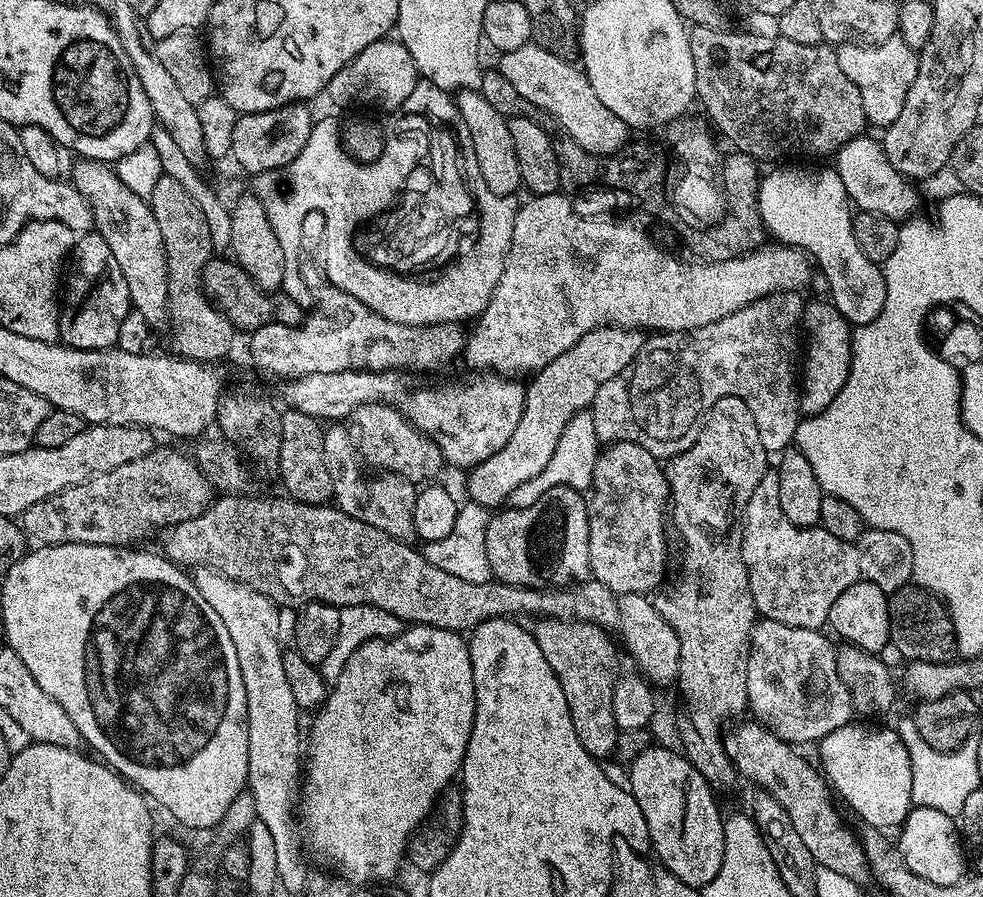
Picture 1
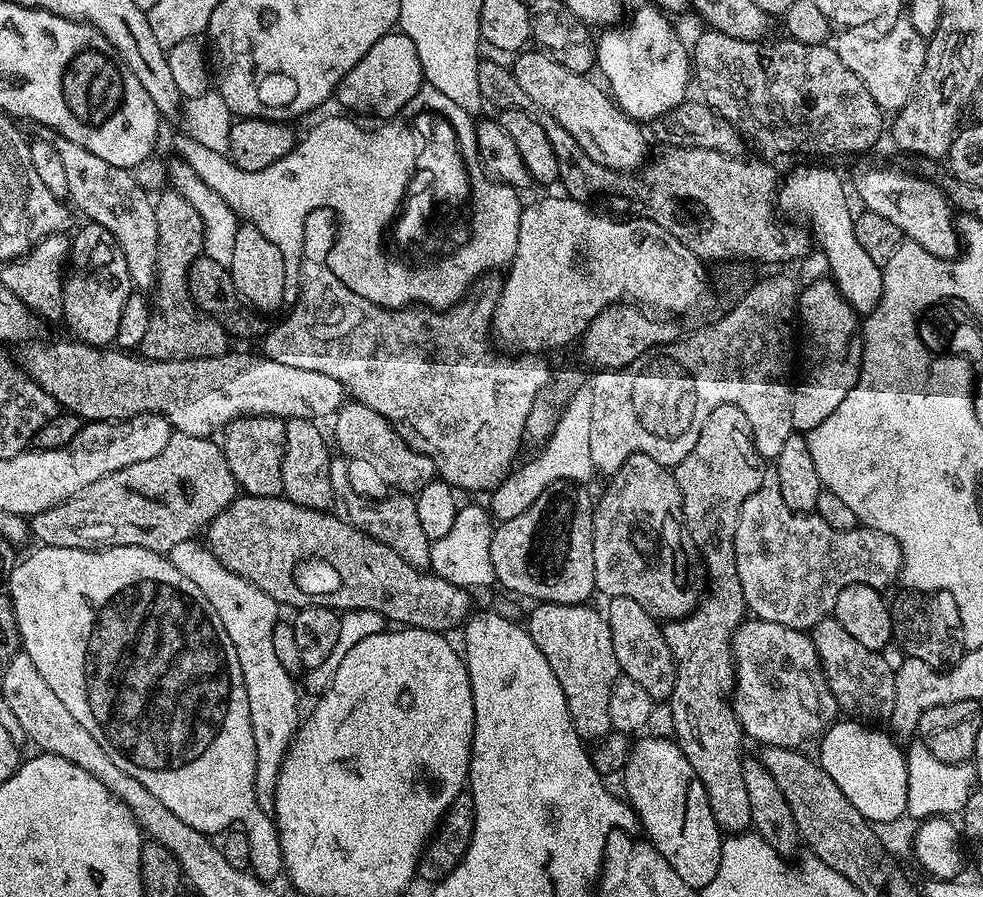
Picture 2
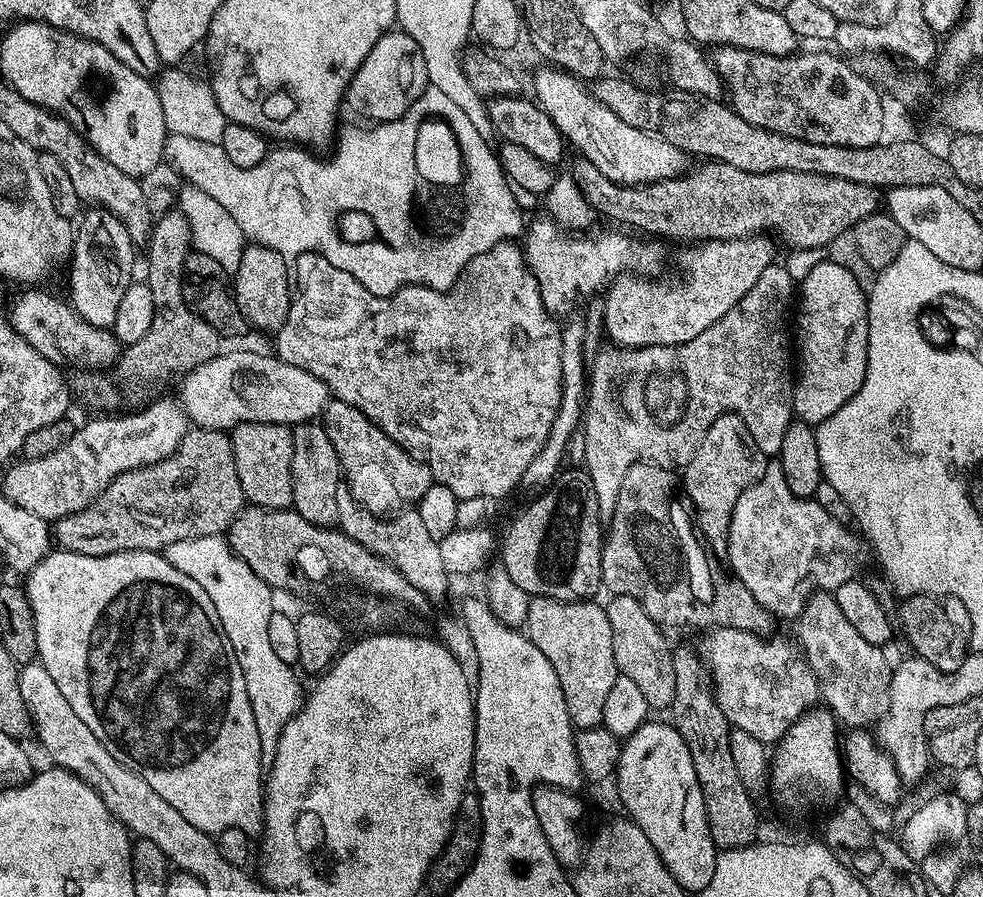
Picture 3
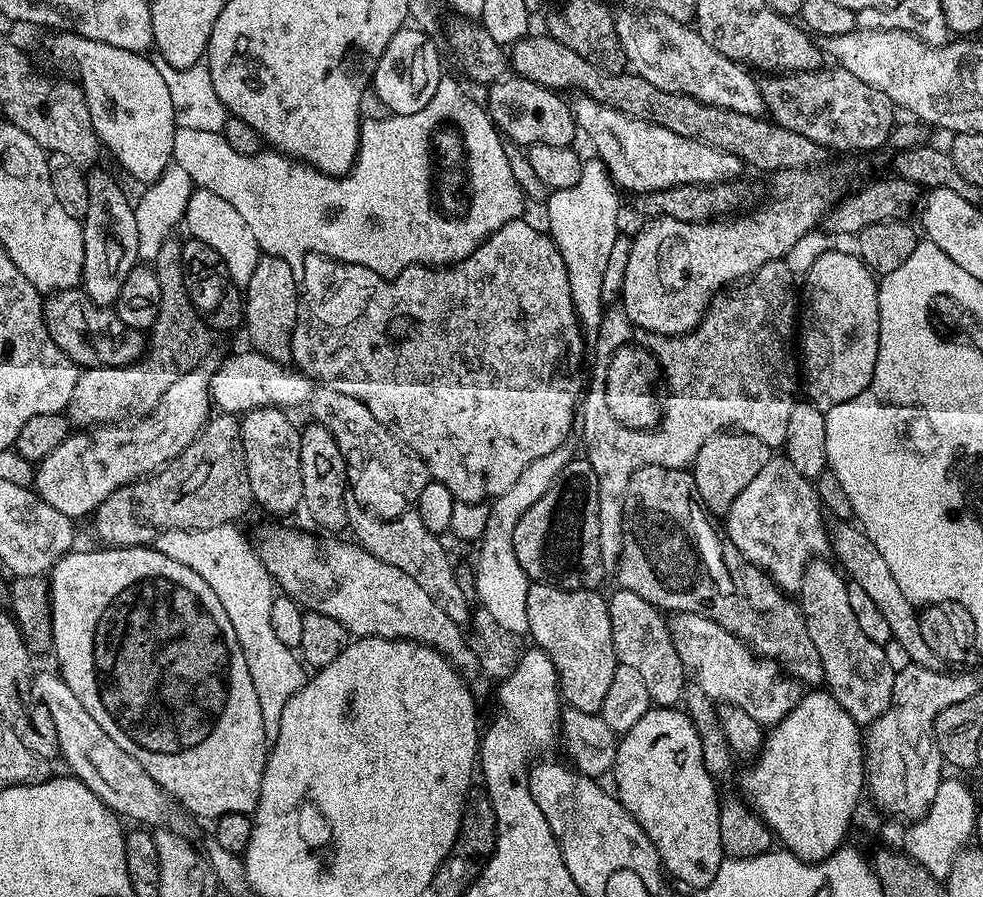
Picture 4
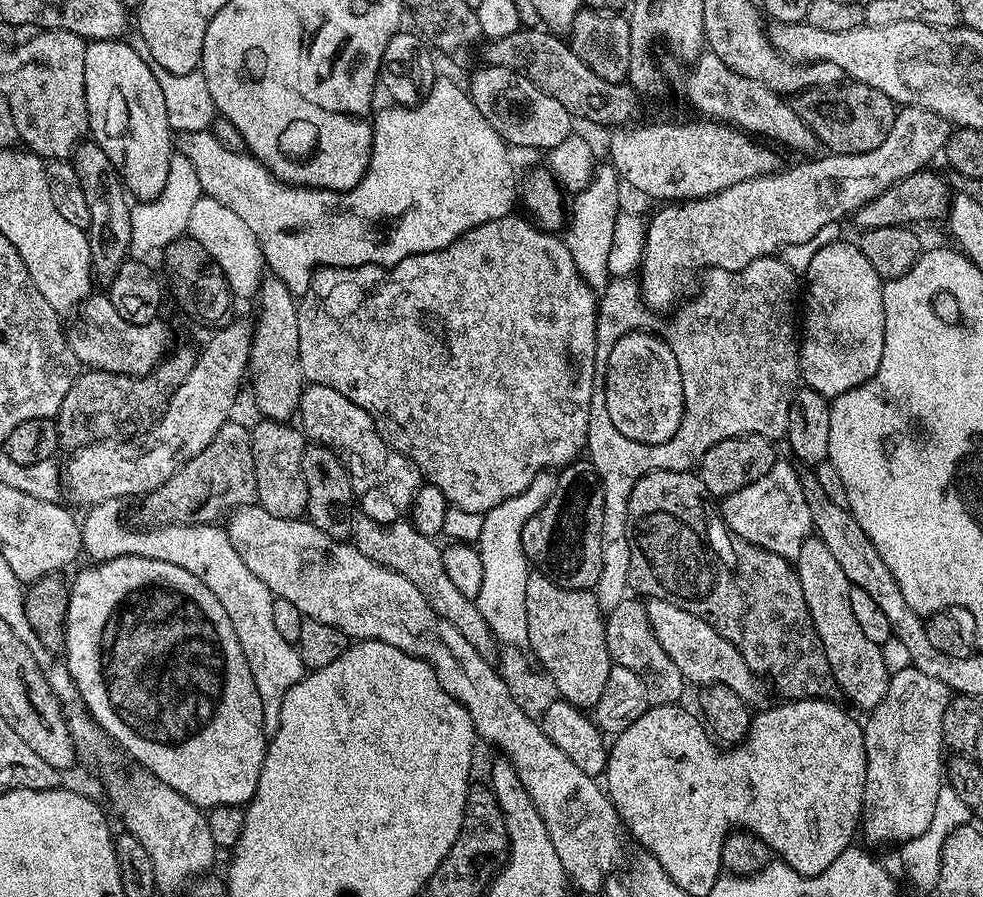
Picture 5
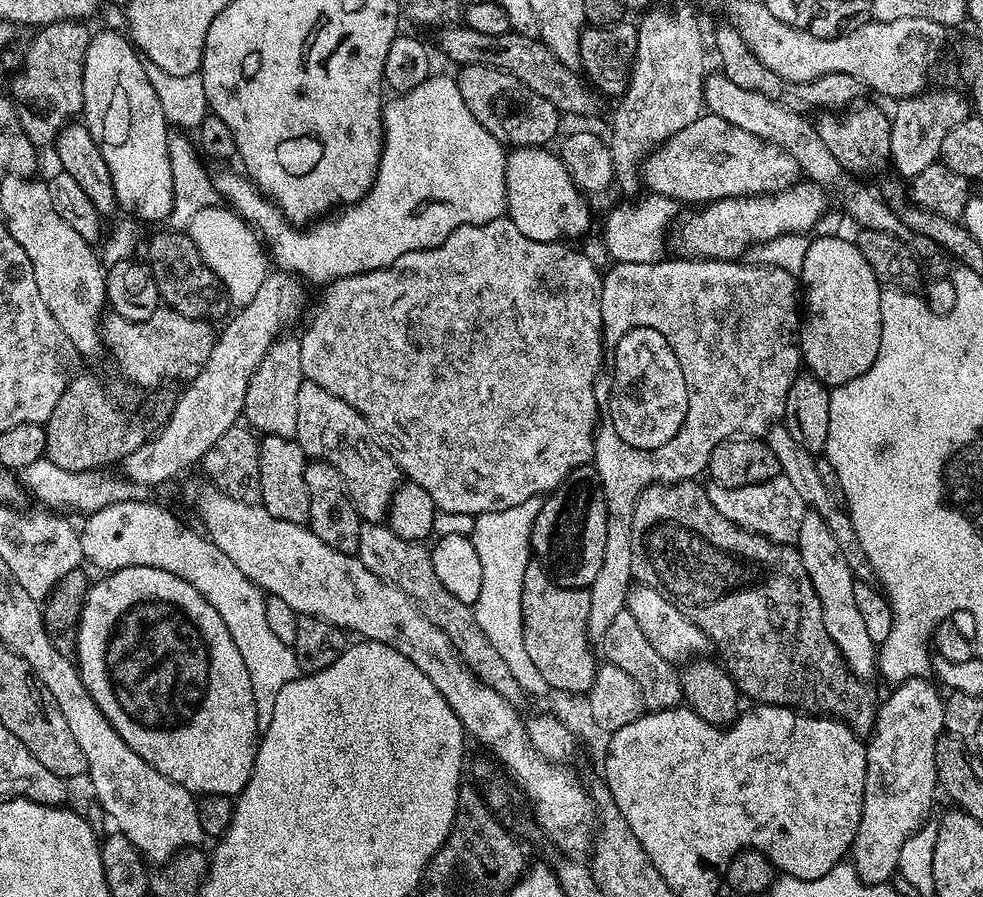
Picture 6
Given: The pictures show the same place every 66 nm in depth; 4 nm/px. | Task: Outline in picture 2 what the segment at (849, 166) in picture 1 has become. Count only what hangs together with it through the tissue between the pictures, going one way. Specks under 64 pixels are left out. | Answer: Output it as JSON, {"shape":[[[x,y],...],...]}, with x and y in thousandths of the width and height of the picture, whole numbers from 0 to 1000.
{"shape":[[[883,187],[871,196],[871,219],[879,226],[878,231],[884,236],[894,239],[914,252],[927,271],[938,274],[946,283],[950,283],[959,290],[972,290],[979,280],[979,268],[975,262],[975,245],[970,237],[969,229],[960,217],[959,208],[948,206],[947,200],[935,194],[927,196],[924,192],[915,192],[911,187]]]}

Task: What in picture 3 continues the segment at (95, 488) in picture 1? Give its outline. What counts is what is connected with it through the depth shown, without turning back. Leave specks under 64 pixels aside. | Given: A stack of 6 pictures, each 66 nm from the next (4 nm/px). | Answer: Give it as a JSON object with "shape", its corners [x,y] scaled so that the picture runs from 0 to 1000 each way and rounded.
{"shape":[[[196,476],[172,508],[156,517],[125,526],[86,566],[56,581],[55,602],[66,615],[89,620],[107,620],[117,615],[163,615],[189,600],[231,594],[236,580],[248,565],[248,547],[246,537],[242,537],[233,483],[218,477]]]}

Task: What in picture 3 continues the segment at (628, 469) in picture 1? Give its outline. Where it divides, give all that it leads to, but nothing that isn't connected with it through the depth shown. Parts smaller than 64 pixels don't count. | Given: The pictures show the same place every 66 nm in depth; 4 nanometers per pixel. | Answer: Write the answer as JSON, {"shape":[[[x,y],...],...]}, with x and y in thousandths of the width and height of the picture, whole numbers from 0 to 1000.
{"shape":[[[652,515],[637,524],[629,560],[621,573],[623,585],[620,589],[617,585],[616,589],[612,613],[611,652],[615,657],[620,656],[623,664],[645,667],[655,676],[657,685],[661,685],[661,689],[672,698],[681,696],[682,699],[688,700],[691,696],[698,695],[700,682],[704,682],[710,695],[720,696],[719,698],[754,700],[756,705],[770,707],[784,706],[787,695],[785,683],[779,681],[762,660],[754,659],[753,664],[732,664],[728,669],[728,647],[724,643],[724,629],[720,625],[721,612],[714,605],[706,588],[705,572],[690,547],[689,527],[687,531],[684,526],[687,525],[683,521],[662,515]]]}

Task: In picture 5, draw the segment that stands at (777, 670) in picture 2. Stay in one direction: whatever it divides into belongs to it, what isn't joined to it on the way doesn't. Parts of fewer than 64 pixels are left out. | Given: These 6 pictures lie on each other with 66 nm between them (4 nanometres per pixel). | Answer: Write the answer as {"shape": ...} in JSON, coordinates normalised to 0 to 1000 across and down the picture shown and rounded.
{"shape":[[[660,668],[657,677],[665,711],[669,711],[669,720],[673,720],[678,729],[682,729],[682,738],[690,742],[701,764],[734,763],[743,765],[743,769],[747,769],[747,774],[751,774],[751,778],[755,778],[762,787],[777,787],[782,784],[783,771],[778,759],[765,750],[763,742],[759,742],[755,729],[751,729],[749,721],[739,716],[739,711],[734,711],[730,702],[726,702],[714,689],[686,676],[680,669]]]}

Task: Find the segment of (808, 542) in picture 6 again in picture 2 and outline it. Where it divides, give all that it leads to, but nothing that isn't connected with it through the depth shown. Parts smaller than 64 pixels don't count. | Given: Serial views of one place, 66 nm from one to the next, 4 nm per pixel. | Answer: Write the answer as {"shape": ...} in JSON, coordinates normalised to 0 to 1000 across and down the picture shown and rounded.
{"shape":[[[839,689],[825,701],[824,708],[832,725],[834,740],[837,742],[838,750],[841,754],[842,764],[856,790],[866,799],[891,805],[893,800],[904,802],[909,789],[909,778],[913,777],[911,750],[908,741],[900,735],[898,728],[883,725],[875,716],[870,715],[864,705],[849,689]]]}

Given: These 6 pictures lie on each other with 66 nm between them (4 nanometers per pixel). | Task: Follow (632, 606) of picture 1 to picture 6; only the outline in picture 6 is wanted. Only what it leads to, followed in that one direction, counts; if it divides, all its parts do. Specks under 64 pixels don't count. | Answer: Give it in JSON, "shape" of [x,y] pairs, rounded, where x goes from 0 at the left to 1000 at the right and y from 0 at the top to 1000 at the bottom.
{"shape":[[[636,680],[630,682],[621,692],[612,721],[614,721],[613,735],[617,739],[637,747],[637,751],[641,751],[641,756],[645,756],[645,760],[649,760],[649,765],[653,765],[653,778],[658,793],[672,794],[679,789],[693,788],[696,770],[689,741],[685,737],[673,734],[673,729],[669,729],[669,725],[665,725],[665,720],[661,718],[661,711],[657,711],[657,707],[653,705],[653,698],[649,698],[645,685]]]}

